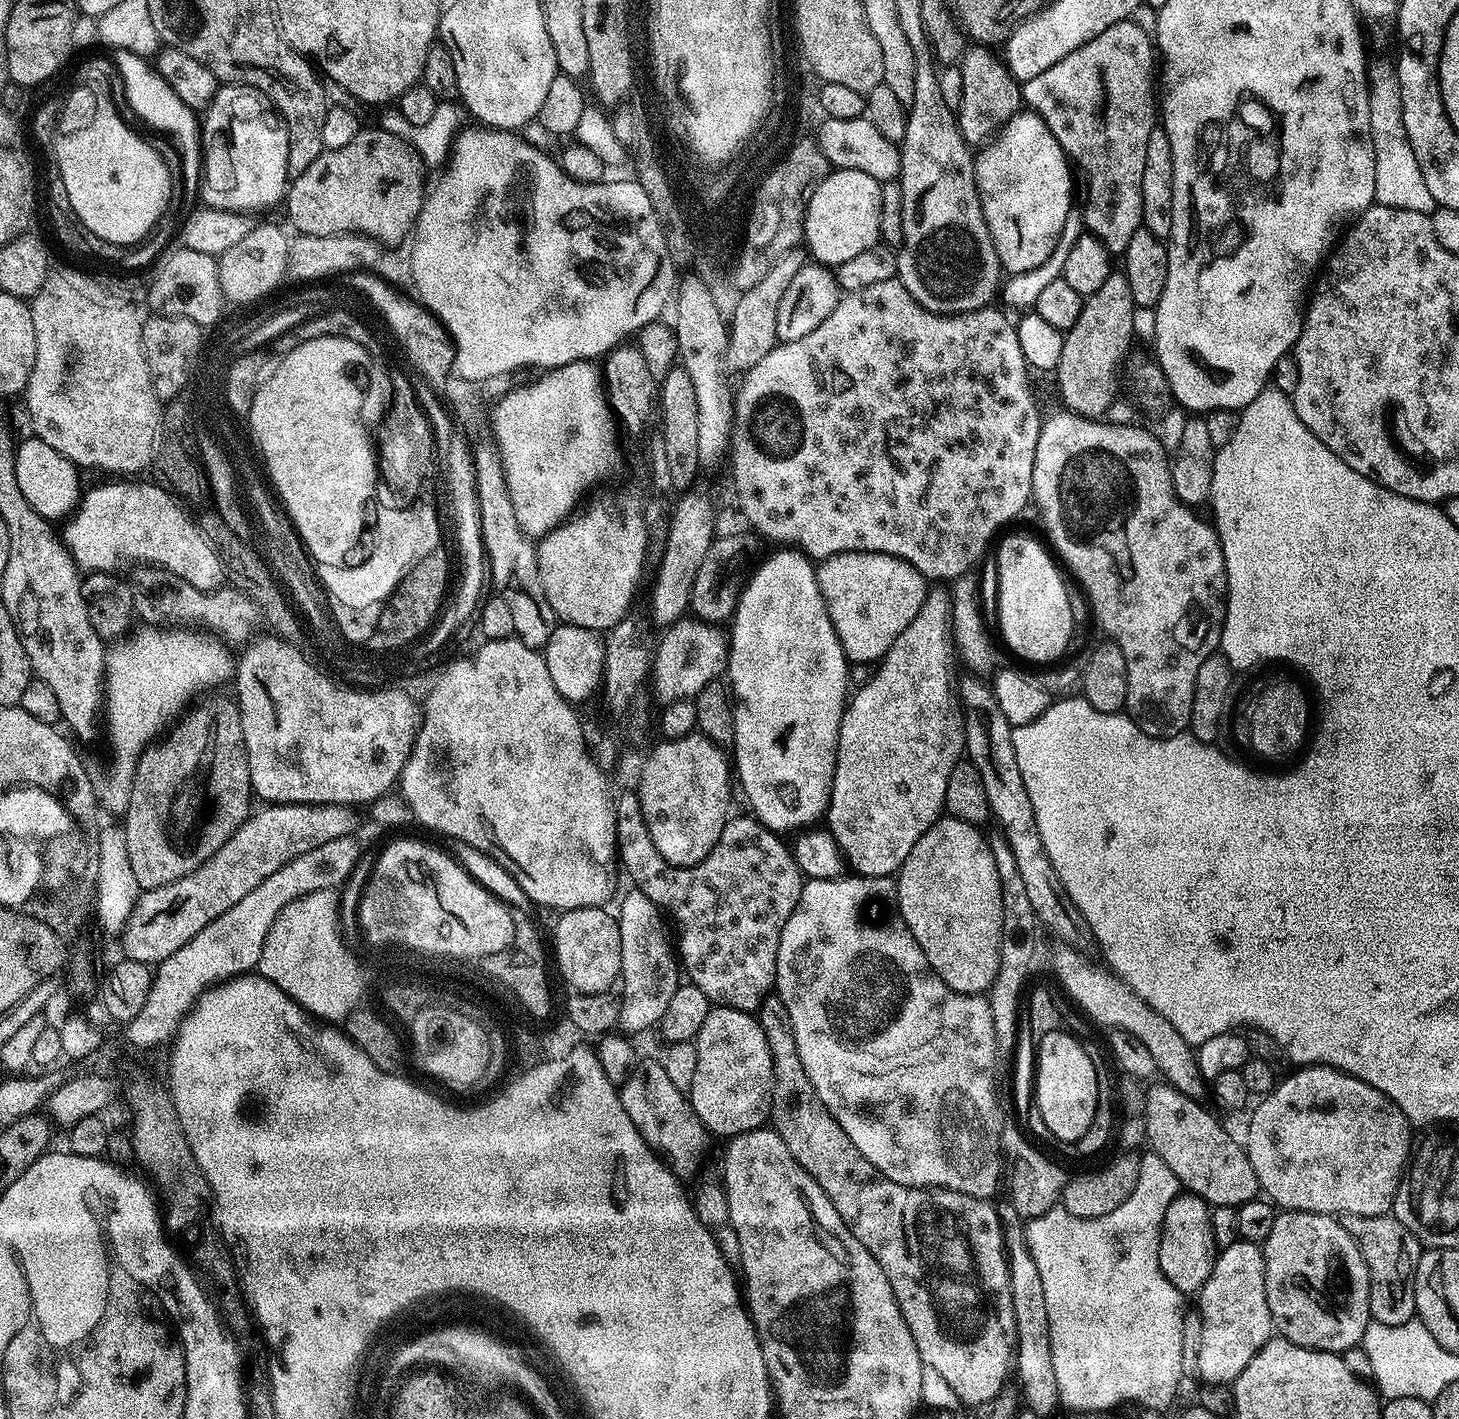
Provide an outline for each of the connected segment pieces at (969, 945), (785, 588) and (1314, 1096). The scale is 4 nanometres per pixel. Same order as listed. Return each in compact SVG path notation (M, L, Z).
M945 815L937 820L934 826L930 826L930 830L926 830L926 834L922 834L922 838L918 838L918 842L914 842L914 850L910 850L910 854L906 854L906 862L902 862L899 873L895 877L896 901L900 907L900 917L906 922L910 934L914 934L914 942L918 942L918 946L922 946L922 954L926 954L926 962L930 962L934 974L938 974L938 978L942 978L942 982L946 982L946 986L950 986L950 990L971 996L987 993L998 974L1000 935L1003 924L1002 887L999 885L998 871L994 866L994 857L990 852L988 837L983 831L981 833L980 831L981 829L975 824L962 822L958 818Z
M784 546L781 552L768 556L756 568L752 577L747 577L746 583L740 590L740 601L736 604L736 611L732 613L730 627L732 637L727 637L727 667L726 680L730 685L730 695L734 701L732 713L734 714L734 738L732 744L736 748L734 752L734 772L738 777L738 784L744 787L744 796L748 804L753 808L755 819L767 828L771 828L777 834L785 834L791 828L804 830L815 825L816 820L828 811L828 799L832 793L832 779L834 778L834 766L836 765L836 747L838 746L838 730L842 722L842 714L846 707L846 701L850 696L848 688L848 668L850 661L848 655L842 650L842 642L830 622L830 614L824 605L824 599L818 586L816 568L813 561L803 552L792 546Z
M1309 1064L1297 1067L1288 1077L1281 1079L1276 1087L1259 1101L1256 1109L1251 1109L1252 1117L1248 1120L1248 1140L1246 1139L1246 1151L1249 1156L1250 1165L1254 1168L1260 1191L1277 1209L1291 1210L1293 1212L1327 1212L1329 1214L1358 1214L1359 1216L1387 1216L1391 1213L1392 1203L1396 1197L1396 1191L1400 1185L1400 1178L1404 1175L1404 1169L1408 1157L1412 1154L1414 1143L1414 1125L1374 1086L1354 1078L1350 1074L1341 1072L1338 1068L1331 1068L1328 1064Z

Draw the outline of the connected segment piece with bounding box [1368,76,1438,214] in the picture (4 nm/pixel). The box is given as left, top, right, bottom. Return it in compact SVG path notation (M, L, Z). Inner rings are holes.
M1380 76L1371 81L1368 93L1370 102L1370 130L1376 151L1374 162L1375 203L1394 206L1402 210L1418 210L1433 213L1438 205L1434 194L1426 186L1426 178L1422 178L1422 170L1418 167L1418 158L1414 158L1414 150L1410 150L1410 138L1406 134L1406 126L1402 122L1402 98L1400 87L1395 79Z

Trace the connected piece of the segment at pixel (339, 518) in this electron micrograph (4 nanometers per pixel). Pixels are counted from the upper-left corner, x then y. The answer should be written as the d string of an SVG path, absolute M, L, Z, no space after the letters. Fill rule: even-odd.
M327 336L302 342L302 346L294 346L294 350L283 353L281 360L284 361L273 370L272 377L257 387L249 412L250 436L254 442L256 439L264 455L267 479L275 495L280 495L279 503L303 541L308 556L317 565L323 560L328 560L328 564L336 564L336 560L340 560L344 547L352 544L354 539L362 498L378 492L374 460L368 457L368 447L362 442L360 430L354 426L353 406L361 358L357 340L353 344L344 344L341 336Z

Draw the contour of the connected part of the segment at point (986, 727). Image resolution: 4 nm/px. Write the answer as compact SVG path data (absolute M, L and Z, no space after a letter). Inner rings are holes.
M968 674L955 681L956 695L962 701L964 713L964 747L967 760L982 774L982 786L986 789L988 810L1001 829L1018 862L1018 871L1026 882L1027 895L1036 912L1036 919L1043 925L1049 924L1071 945L1079 945L1079 940L1086 936L1088 923L1082 914L1069 902L1061 891L1058 874L1046 858L1042 846L1042 834L1038 834L1038 822L1034 822L1034 806L1030 806L1030 794L1026 794L1026 782L1022 782L1022 773L1018 770L1018 758L1014 758L1012 741L1013 725L1009 724L1002 706L998 706L992 685L986 679L979 680L979 675Z

